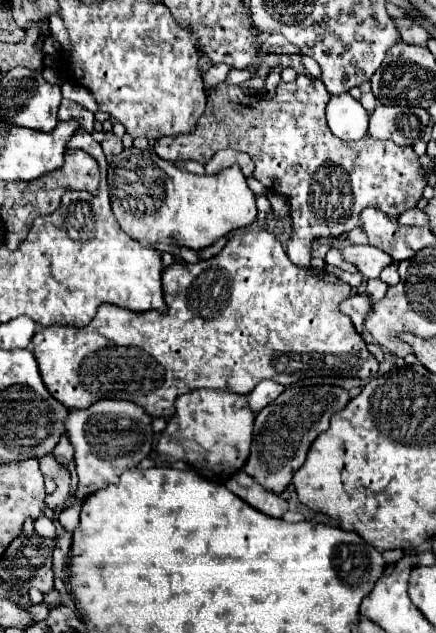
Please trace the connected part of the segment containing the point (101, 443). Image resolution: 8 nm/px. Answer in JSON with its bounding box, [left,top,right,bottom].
[61,400,155,532]

